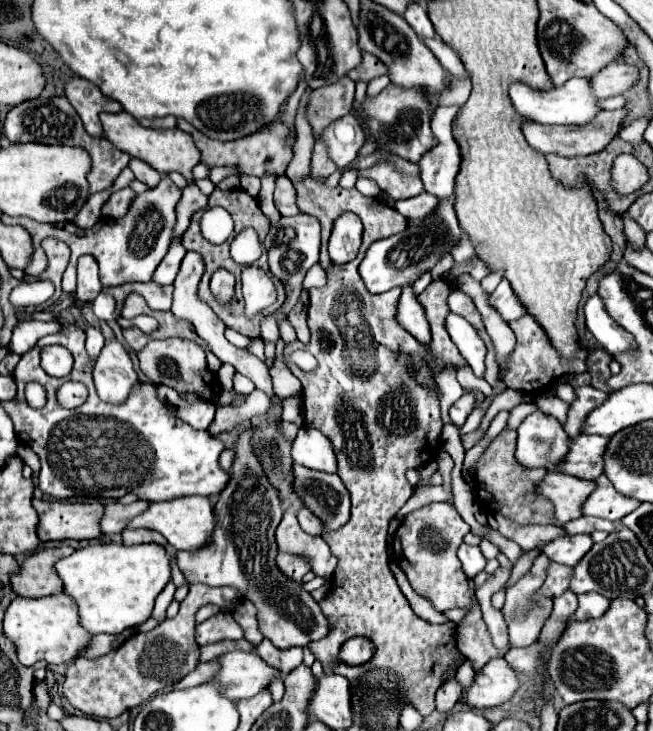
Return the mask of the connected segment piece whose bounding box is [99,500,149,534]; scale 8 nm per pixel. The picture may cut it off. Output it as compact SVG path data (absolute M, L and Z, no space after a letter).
M137 500L133 504L121 504L121 502L107 502L105 504L105 512L101 516L101 532L103 534L115 534L115 532L123 532L125 524L137 516L139 512L143 512L149 506L147 500Z

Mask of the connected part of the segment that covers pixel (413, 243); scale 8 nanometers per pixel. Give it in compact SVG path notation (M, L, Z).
M449 196L439 202L437 214L431 214L429 222L425 220L425 224L419 224L419 226L409 224L405 232L377 240L373 246L369 246L365 258L359 266L359 274L361 274L367 290L373 294L387 292L395 286L401 286L401 288L411 286L423 272L429 272L443 254L449 254L451 248L457 246L459 240L461 240L461 228L455 218L453 196Z

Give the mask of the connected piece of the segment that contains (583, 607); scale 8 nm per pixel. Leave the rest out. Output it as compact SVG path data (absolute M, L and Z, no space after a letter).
M591 592L591 594L581 594L579 596L579 608L575 610L573 616L567 618L567 622L583 622L583 620L591 620L591 618L599 618L609 610L611 600Z

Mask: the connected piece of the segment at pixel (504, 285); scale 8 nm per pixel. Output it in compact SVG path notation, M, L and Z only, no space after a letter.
M501 280L501 284L495 288L495 292L489 294L489 304L501 314L503 320L517 320L525 316L525 308L521 308L521 302L513 296L513 290L507 280Z

